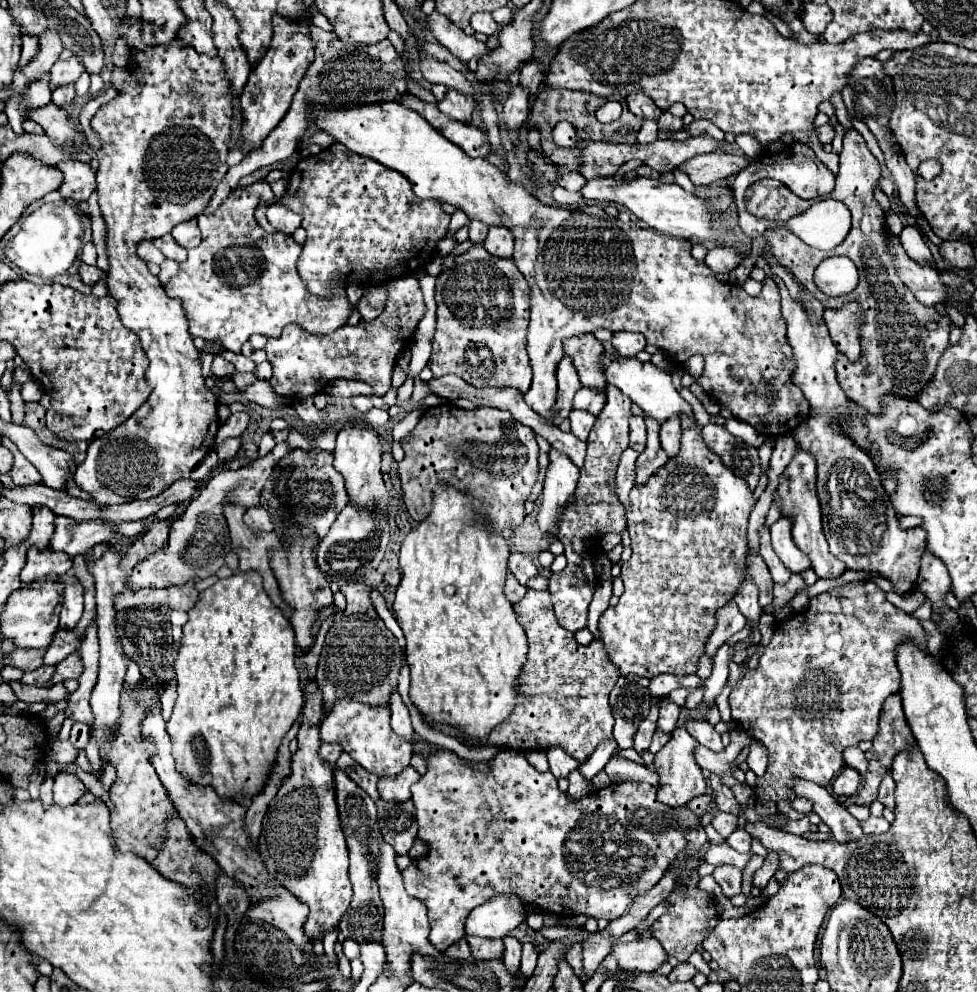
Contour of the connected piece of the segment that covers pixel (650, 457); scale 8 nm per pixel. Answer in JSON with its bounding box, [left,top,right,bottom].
[635,416,669,484]

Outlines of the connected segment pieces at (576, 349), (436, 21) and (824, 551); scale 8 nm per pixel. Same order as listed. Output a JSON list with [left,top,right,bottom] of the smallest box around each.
[[563,334,605,388],[425,10,489,62],[775,452,845,578]]

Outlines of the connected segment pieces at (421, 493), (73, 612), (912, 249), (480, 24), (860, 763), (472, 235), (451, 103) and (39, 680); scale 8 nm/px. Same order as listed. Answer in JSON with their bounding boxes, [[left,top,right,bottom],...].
[[397,404,539,530],[61,584,83,630],[899,226,937,270],[471,12,499,36],[843,748,867,774],[469,220,487,244],[437,88,477,122],[21,666,55,686]]

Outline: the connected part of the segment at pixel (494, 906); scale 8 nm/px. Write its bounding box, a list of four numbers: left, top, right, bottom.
[465,896,525,938]

